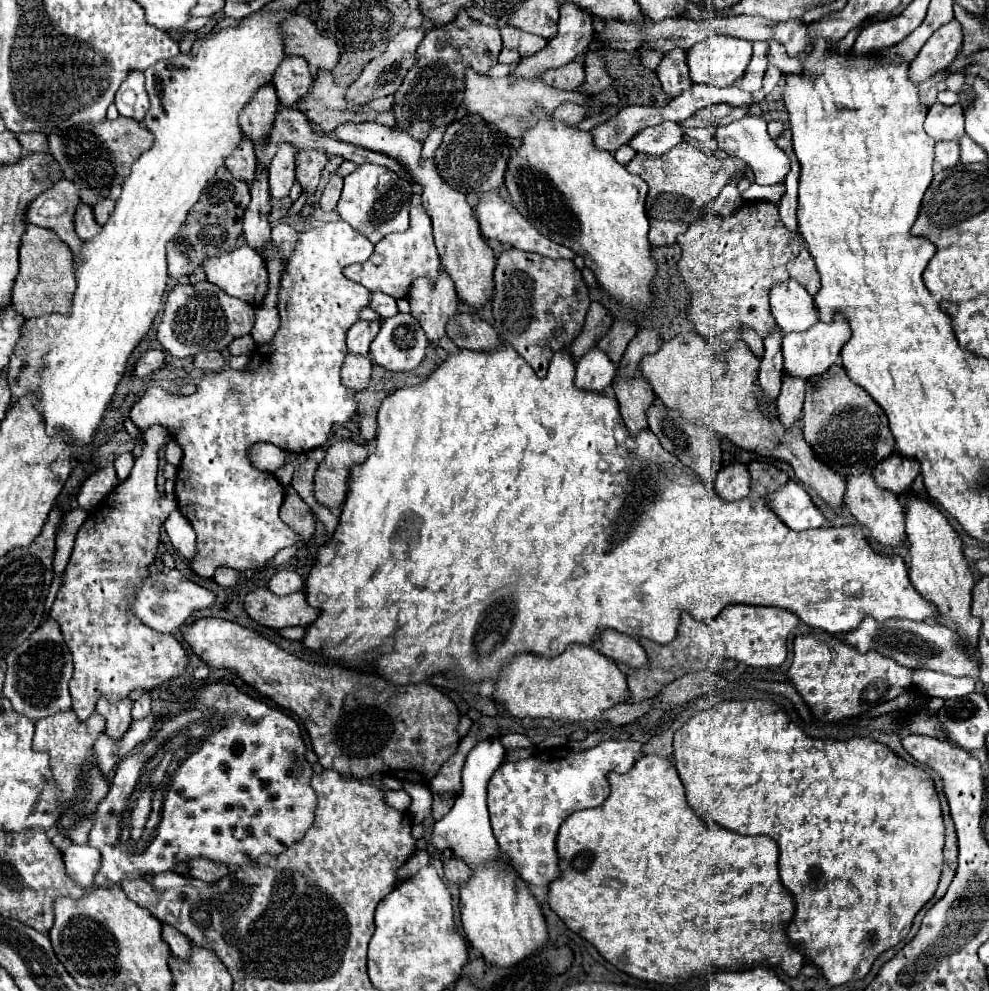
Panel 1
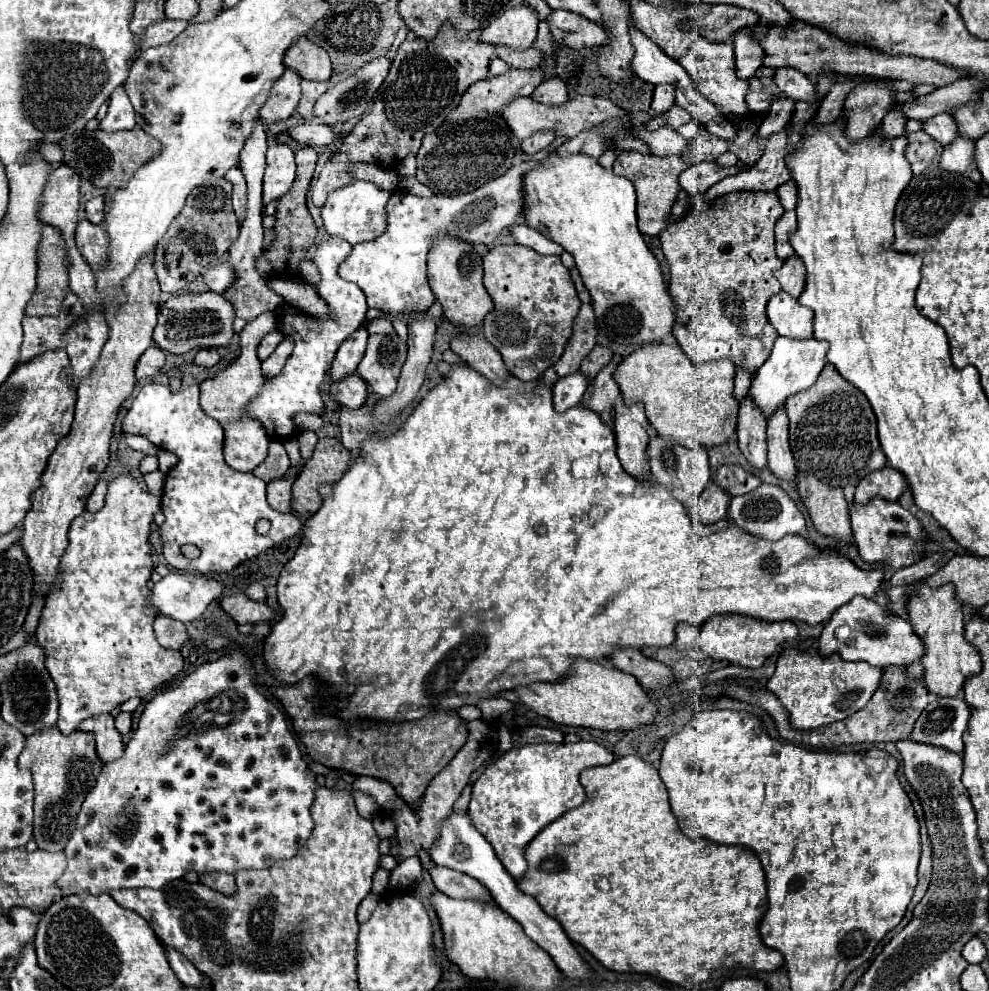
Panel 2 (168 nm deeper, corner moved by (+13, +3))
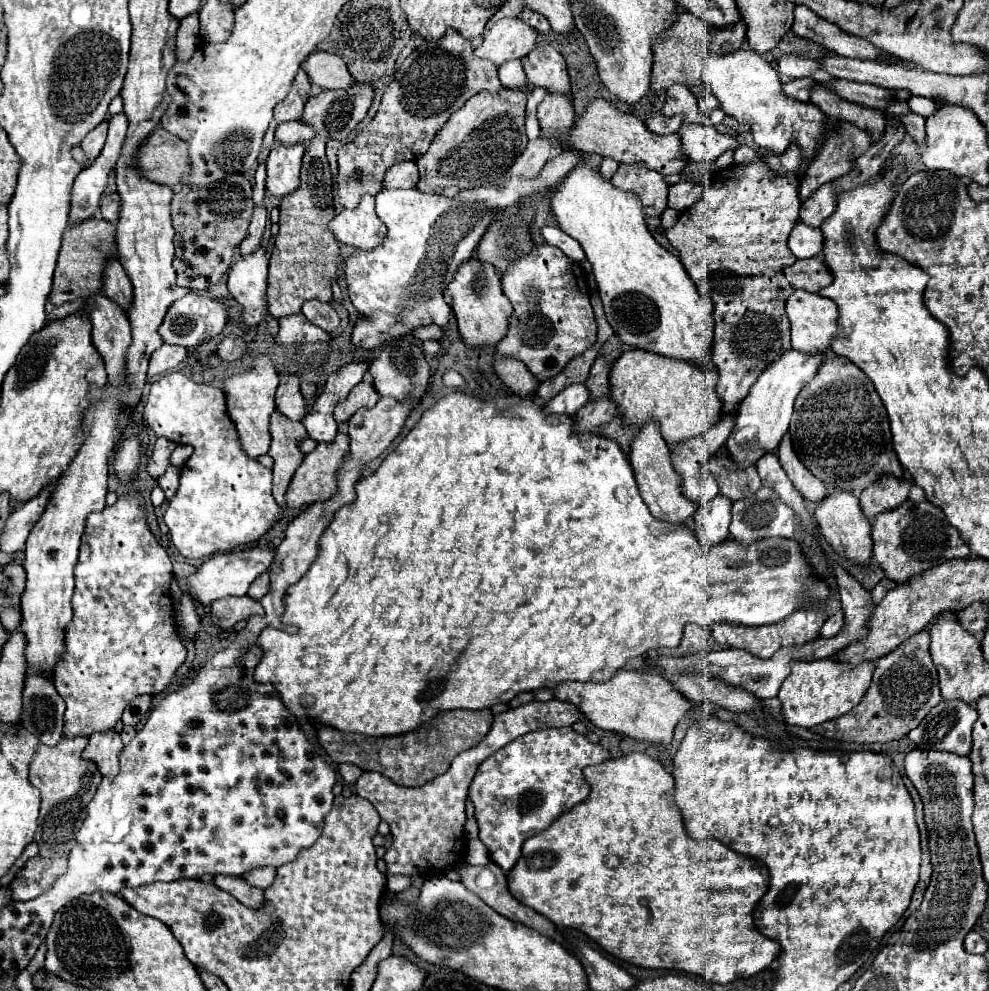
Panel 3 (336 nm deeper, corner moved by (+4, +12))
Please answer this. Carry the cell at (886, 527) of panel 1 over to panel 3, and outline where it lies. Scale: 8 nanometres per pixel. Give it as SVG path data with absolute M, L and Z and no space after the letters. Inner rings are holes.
M907 499L899 509L881 513L873 519L873 559L883 569L885 577L897 585L905 585L911 577L941 565L949 559L969 559L971 551L959 537L959 531L949 525L941 509L931 501L911 501Z

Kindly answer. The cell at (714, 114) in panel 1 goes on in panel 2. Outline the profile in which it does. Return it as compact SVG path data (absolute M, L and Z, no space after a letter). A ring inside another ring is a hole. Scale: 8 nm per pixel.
M672 106L668 112L664 112L664 114L660 114L660 116L656 116L656 118L652 118L650 122L646 122L646 128L648 130L656 130L656 128L660 128L660 126L670 126L670 128L678 128L678 126L682 126L682 124L686 124L686 122L690 122L692 120L692 116L688 114L688 110L684 110L682 106Z

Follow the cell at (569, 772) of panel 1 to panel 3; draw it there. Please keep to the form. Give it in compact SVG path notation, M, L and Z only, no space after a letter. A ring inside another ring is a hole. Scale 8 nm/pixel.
M571 727L531 731L487 757L469 787L469 799L475 805L479 839L487 845L491 861L507 873L519 859L525 839L549 827L561 813L589 795L583 769L607 759L607 749L591 743Z

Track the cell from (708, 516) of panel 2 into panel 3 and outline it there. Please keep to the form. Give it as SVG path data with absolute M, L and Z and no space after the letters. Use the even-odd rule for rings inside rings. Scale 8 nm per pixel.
M719 495L707 505L699 505L695 513L695 533L705 549L713 549L729 537L731 501ZM699 525L699 527L697 527Z

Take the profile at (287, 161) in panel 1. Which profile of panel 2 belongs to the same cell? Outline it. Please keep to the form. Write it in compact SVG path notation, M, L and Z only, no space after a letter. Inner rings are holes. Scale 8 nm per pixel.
M272 142L266 152L266 172L264 172L264 204L274 198L284 196L296 178L294 152L286 144Z

